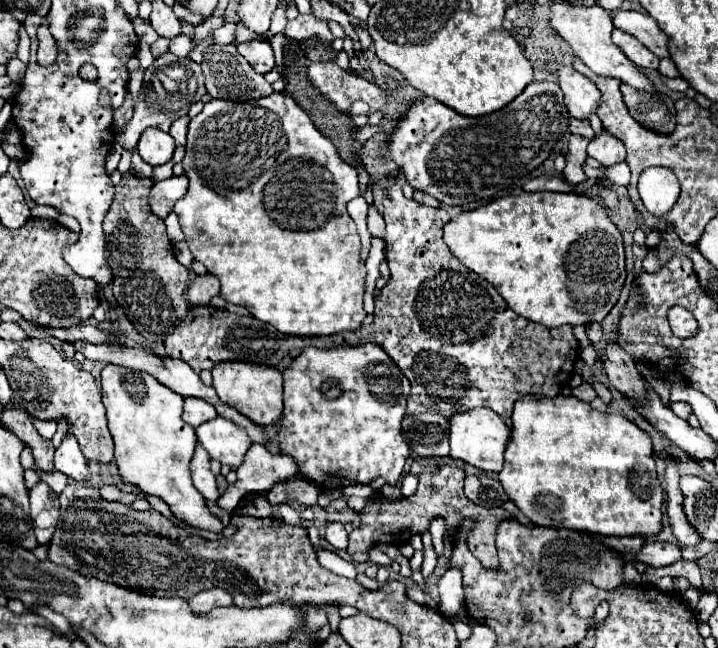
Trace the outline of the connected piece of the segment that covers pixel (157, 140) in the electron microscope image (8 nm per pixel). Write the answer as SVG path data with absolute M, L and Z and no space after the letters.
M147 129L137 145L137 153L141 155L141 159L149 165L163 165L171 159L175 151L175 143L173 137L169 133L163 133L161 129Z

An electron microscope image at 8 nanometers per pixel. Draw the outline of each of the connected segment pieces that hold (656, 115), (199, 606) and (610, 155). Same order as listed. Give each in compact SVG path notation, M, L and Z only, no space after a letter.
M621 83L621 93L631 117L645 129L661 135L675 131L675 107L669 95L639 91L627 83Z
M215 587L215 589L207 589L207 591L201 591L201 593L193 595L189 599L189 603L191 603L191 609L195 613L207 613L213 607L231 607L233 597L231 597L231 593Z
M605 129L601 133L597 133L587 147L587 155L597 159L599 163L603 163L605 167L611 167L615 163L625 161L625 147L619 139L615 139L613 135L609 135Z

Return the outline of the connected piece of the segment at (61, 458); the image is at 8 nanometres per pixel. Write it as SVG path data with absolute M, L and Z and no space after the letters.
M65 435L61 447L55 451L55 469L73 481L89 481L91 473L87 469L87 459L79 451L79 445Z

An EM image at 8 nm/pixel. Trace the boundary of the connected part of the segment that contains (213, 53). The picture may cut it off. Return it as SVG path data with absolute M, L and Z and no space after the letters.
M209 45L203 53L201 69L205 75L205 87L211 97L217 99L231 99L231 101L251 101L251 99L261 99L273 93L273 87L265 81L263 75L259 75L247 59L243 59L235 47L225 47L225 45Z

